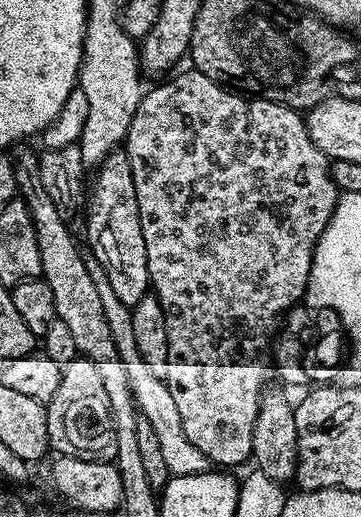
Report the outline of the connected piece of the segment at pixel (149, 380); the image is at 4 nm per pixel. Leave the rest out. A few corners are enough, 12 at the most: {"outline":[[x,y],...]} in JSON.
{"outline":[[86,267],[124,360],[134,404],[155,430],[174,476],[207,473],[212,463],[184,436],[172,392],[144,364],[106,270]]}

